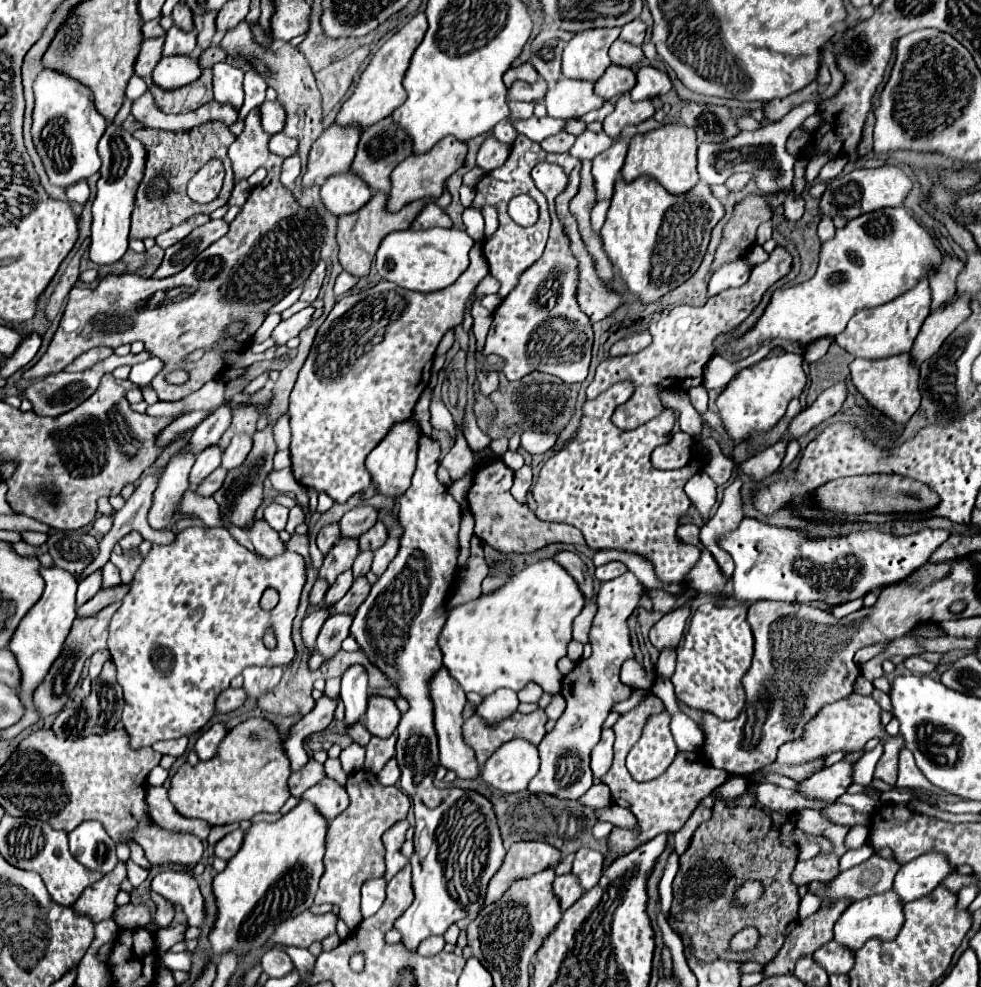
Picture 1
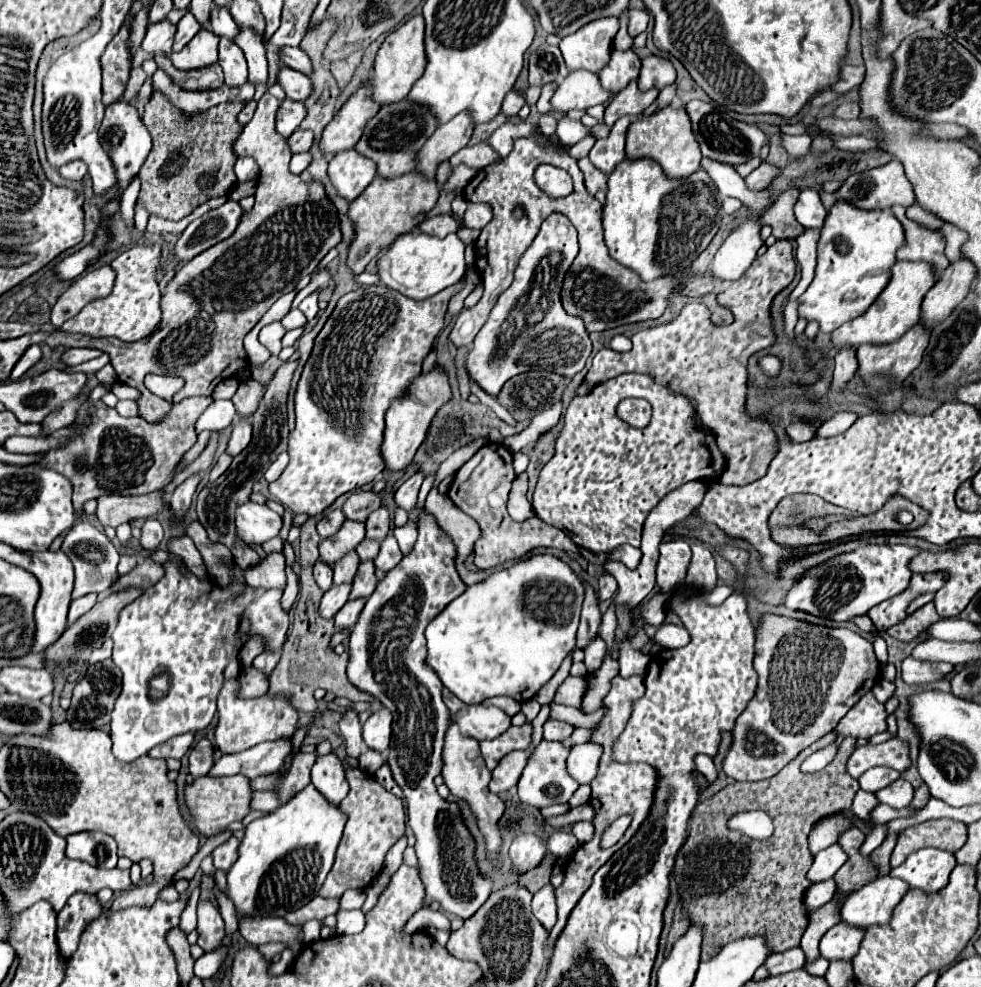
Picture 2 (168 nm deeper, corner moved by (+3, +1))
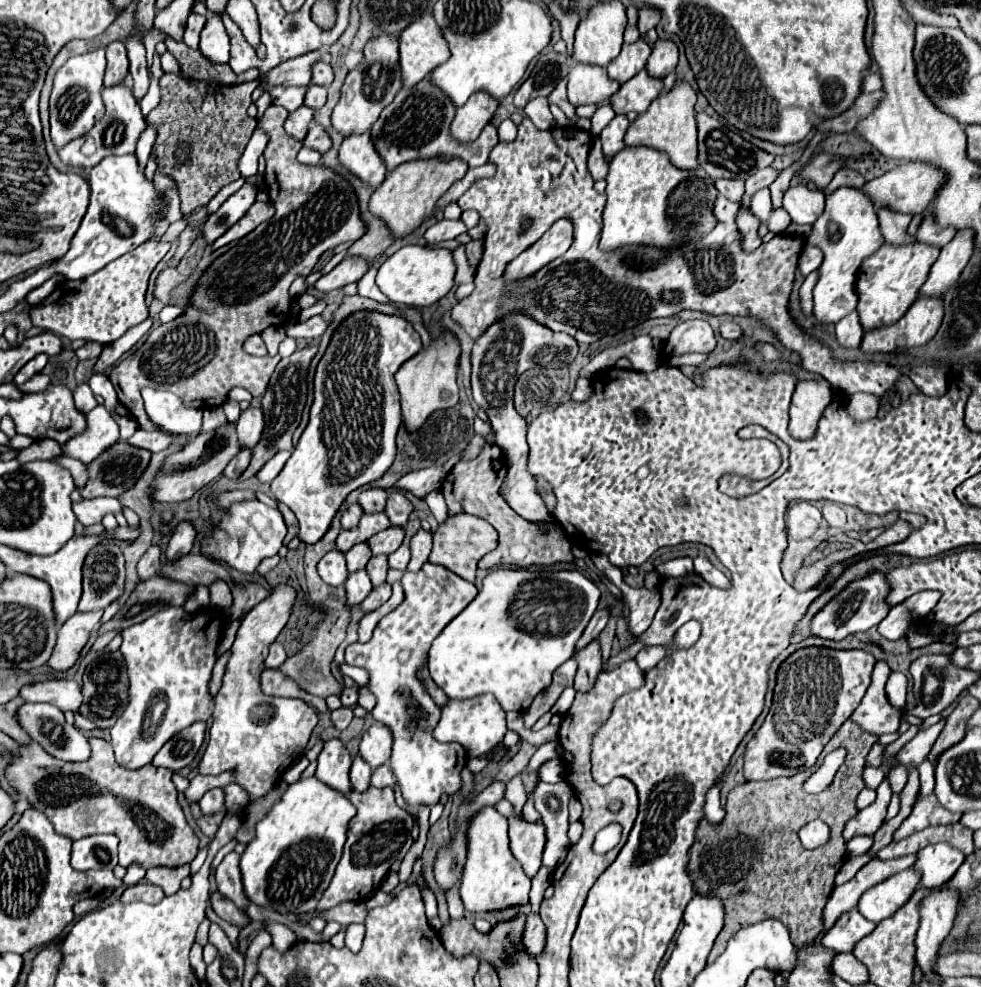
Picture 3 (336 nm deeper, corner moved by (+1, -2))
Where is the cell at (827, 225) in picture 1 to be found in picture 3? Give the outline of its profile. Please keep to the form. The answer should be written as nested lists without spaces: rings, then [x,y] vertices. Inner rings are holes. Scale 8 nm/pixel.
[[[790,186],[784,194],[784,210],[796,224],[814,224],[824,212],[824,194],[820,190],[808,190],[806,186]]]

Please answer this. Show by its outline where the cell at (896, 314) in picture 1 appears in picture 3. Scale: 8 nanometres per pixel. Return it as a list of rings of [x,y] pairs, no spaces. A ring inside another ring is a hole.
[[[884,244],[876,256],[864,260],[864,268],[860,270],[856,290],[860,296],[860,324],[864,332],[874,328],[896,324],[908,308],[916,302],[920,286],[926,282],[932,264],[938,260],[940,248],[928,244],[912,244],[912,248],[892,248]]]

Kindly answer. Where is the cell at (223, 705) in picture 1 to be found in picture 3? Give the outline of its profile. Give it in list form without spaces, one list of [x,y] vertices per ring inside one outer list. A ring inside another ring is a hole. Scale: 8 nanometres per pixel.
[[[264,670],[260,676],[260,688],[264,694],[272,694],[272,696],[286,696],[286,698],[302,698],[304,702],[312,704],[318,708],[318,712],[330,712],[328,706],[324,704],[324,700],[318,700],[316,696],[304,692],[298,688],[298,684],[284,676],[280,670]]]

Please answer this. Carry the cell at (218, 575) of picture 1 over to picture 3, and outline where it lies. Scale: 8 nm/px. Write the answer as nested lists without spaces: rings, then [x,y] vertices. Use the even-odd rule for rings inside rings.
[[[168,604],[144,622],[122,630],[120,652],[128,668],[130,688],[128,704],[110,728],[118,764],[136,770],[152,762],[152,756],[174,734],[198,720],[206,722],[212,718],[214,696],[210,694],[210,678],[224,626],[224,612],[212,606],[188,614],[182,606]]]

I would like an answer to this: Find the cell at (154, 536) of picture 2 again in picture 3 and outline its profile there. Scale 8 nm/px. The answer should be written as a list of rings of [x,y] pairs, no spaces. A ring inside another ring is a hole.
[[[152,544],[146,550],[146,554],[138,562],[138,576],[140,576],[140,580],[148,580],[148,578],[152,578],[158,572],[158,568],[160,568],[160,554],[162,554],[162,550],[156,544]]]

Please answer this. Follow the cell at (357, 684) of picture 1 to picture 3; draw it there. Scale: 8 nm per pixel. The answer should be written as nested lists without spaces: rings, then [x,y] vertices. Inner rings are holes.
[[[356,756],[352,760],[352,768],[350,768],[350,782],[354,790],[364,790],[370,786],[370,774],[372,768],[362,760],[362,756]]]

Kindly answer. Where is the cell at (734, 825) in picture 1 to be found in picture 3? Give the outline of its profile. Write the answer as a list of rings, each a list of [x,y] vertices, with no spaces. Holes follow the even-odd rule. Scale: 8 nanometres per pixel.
[[[846,720],[840,728],[840,732],[836,732],[830,742],[824,746],[817,762],[832,752],[838,746],[844,746],[848,750],[848,756],[844,760],[844,764],[840,766],[840,770],[836,772],[832,784],[822,790],[820,794],[806,794],[802,790],[802,782],[813,774],[819,766],[819,763],[800,774],[794,774],[790,778],[774,778],[774,780],[764,780],[764,782],[746,782],[740,784],[736,788],[730,790],[728,794],[728,802],[726,802],[726,816],[720,824],[710,824],[706,820],[706,816],[700,820],[698,830],[696,830],[696,840],[692,844],[692,858],[688,862],[688,874],[692,876],[694,882],[694,890],[700,896],[716,896],[722,900],[724,904],[724,928],[718,934],[714,948],[708,956],[708,962],[714,962],[726,948],[726,942],[744,926],[756,924],[760,920],[766,918],[774,918],[774,920],[782,920],[784,926],[788,926],[790,930],[790,938],[796,944],[796,948],[804,948],[806,944],[810,944],[812,940],[818,938],[820,934],[820,912],[824,910],[824,900],[828,900],[830,892],[832,892],[832,884],[834,884],[834,876],[840,870],[840,864],[844,864],[846,860],[846,842],[840,836],[840,828],[844,828],[844,824],[856,816],[856,796],[860,794],[860,790],[864,788],[862,782],[862,770],[864,770],[864,760],[866,754],[870,752],[872,744],[878,740],[878,736],[872,736],[864,730],[860,730],[852,720]],[[820,818],[822,822],[826,822],[832,828],[832,840],[816,850],[806,850],[802,848],[802,842],[798,838],[798,830],[802,826],[806,826],[808,822]]]

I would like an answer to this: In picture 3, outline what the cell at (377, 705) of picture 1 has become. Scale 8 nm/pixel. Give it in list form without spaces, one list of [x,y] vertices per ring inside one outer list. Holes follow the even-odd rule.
[[[372,722],[370,728],[364,732],[360,742],[360,756],[372,766],[380,766],[388,762],[392,750],[392,732],[388,726],[380,722]]]

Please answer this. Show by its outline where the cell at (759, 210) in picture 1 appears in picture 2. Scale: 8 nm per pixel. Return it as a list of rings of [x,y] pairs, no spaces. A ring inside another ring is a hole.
[[[786,189],[776,203],[772,205],[772,209],[768,209],[768,213],[762,217],[764,225],[770,225],[774,229],[774,237],[776,239],[796,239],[798,235],[802,235],[806,229],[798,225],[796,217],[794,217],[794,201],[798,199],[800,189]]]

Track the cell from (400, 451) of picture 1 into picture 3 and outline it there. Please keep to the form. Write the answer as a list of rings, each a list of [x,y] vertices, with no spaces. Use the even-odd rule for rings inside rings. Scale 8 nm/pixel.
[[[442,334],[432,342],[430,348],[416,354],[396,372],[396,384],[400,392],[402,406],[402,422],[408,432],[416,432],[428,420],[428,416],[436,410],[446,410],[458,404],[458,386],[456,386],[456,370],[458,370],[460,346],[450,334]]]

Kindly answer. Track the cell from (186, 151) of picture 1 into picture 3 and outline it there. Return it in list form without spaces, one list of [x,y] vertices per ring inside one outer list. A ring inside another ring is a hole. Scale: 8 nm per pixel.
[[[174,74],[160,78],[162,100],[146,116],[146,122],[156,130],[152,156],[158,164],[158,172],[176,182],[184,216],[208,204],[222,186],[240,178],[238,158],[256,128],[256,120],[246,114],[246,108],[252,104],[250,94],[256,86],[256,80],[238,86],[218,86],[200,84],[198,80],[178,78]]]

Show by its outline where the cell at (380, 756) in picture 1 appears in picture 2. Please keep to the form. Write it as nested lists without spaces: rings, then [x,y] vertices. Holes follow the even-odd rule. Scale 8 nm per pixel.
[[[382,765],[378,771],[376,771],[376,781],[380,781],[390,793],[394,793],[398,799],[404,799],[404,793],[402,793],[402,789],[396,785],[396,781],[392,779],[392,773],[390,773],[390,769],[388,769],[388,765]]]

